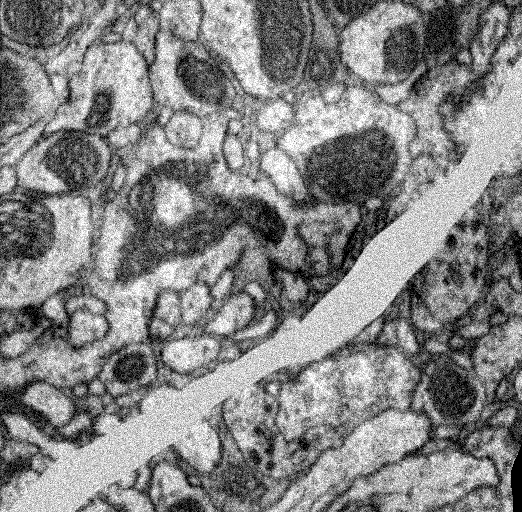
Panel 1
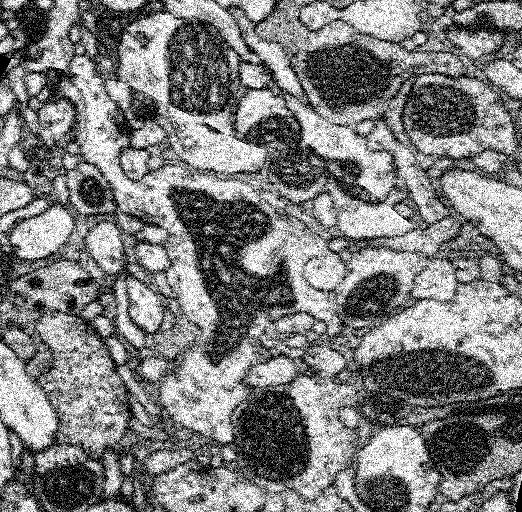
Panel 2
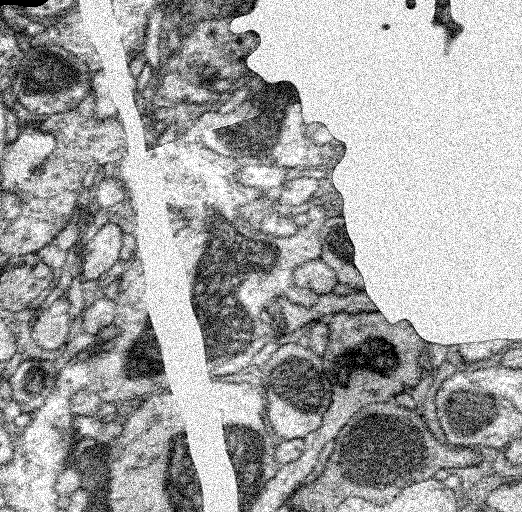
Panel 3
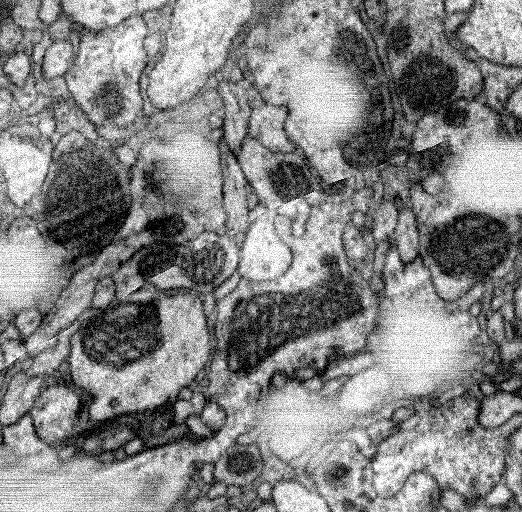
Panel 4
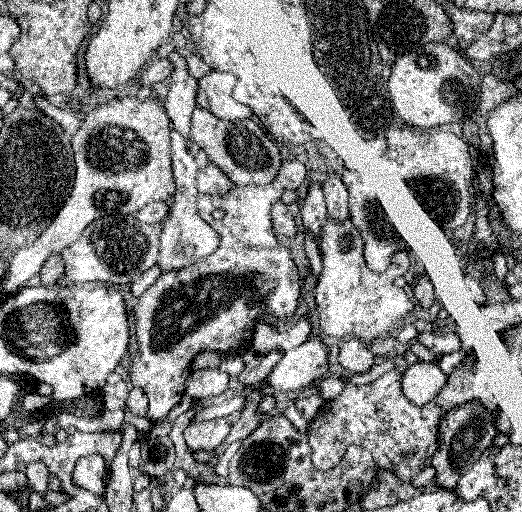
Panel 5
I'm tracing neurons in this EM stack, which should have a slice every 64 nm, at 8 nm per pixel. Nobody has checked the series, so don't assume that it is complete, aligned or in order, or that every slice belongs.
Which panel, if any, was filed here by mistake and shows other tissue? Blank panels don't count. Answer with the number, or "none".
none

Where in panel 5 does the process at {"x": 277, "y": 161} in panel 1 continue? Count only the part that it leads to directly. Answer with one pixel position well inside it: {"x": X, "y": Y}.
{"x": 336, "y": 194}

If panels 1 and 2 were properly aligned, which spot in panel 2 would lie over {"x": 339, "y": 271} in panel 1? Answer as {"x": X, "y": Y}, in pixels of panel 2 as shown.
{"x": 166, "y": 414}

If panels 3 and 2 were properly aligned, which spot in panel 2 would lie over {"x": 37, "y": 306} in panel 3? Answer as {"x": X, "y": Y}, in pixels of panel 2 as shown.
{"x": 86, "y": 262}

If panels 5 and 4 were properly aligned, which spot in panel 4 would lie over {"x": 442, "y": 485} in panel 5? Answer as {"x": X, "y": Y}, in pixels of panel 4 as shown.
{"x": 513, "y": 508}

